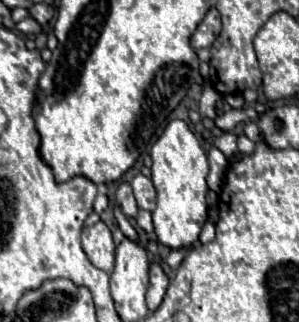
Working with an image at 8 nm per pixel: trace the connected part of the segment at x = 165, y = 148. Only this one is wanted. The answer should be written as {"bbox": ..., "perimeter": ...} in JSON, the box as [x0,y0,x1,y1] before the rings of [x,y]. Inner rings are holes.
{"bbox":[152,120,208,248],"perimeter":[[[172,120],[164,128],[162,136],[154,142],[152,150],[152,182],[158,192],[156,210],[152,212],[154,232],[158,240],[170,248],[192,246],[198,242],[198,234],[206,222],[206,176],[208,160],[196,134],[184,120]]]}

